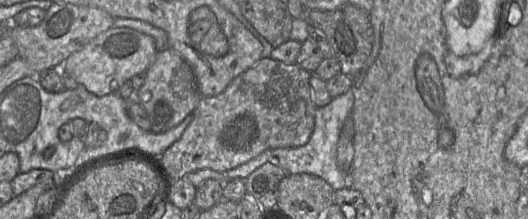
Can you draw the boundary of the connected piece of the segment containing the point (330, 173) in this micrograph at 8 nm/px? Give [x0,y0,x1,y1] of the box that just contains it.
[225,90,354,191]

